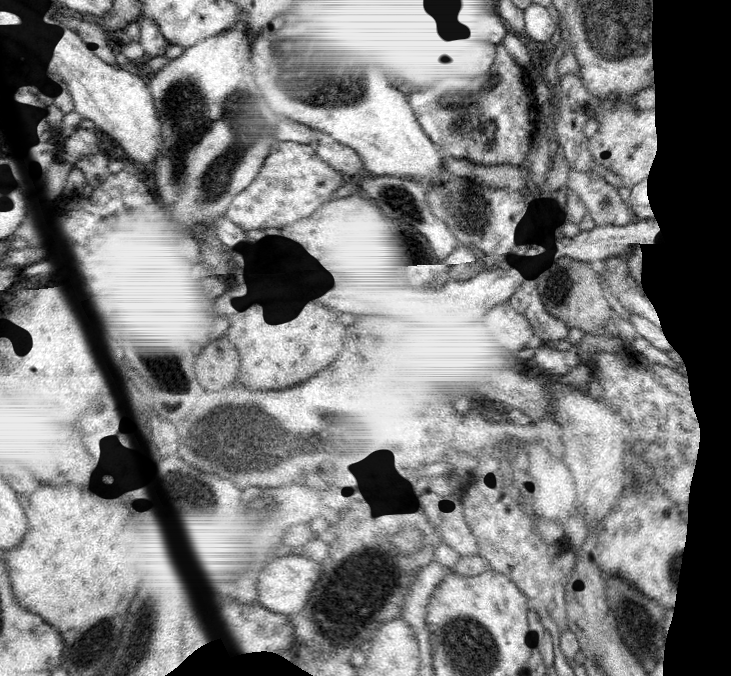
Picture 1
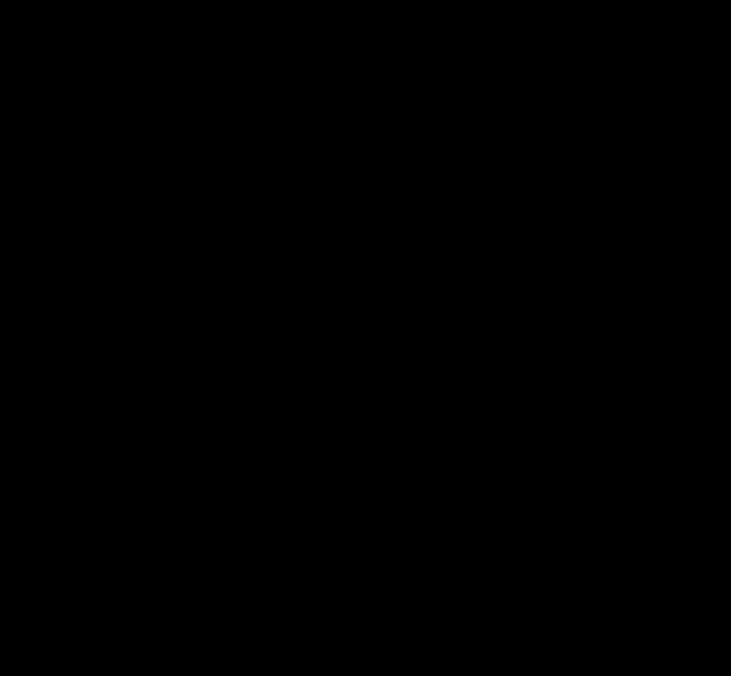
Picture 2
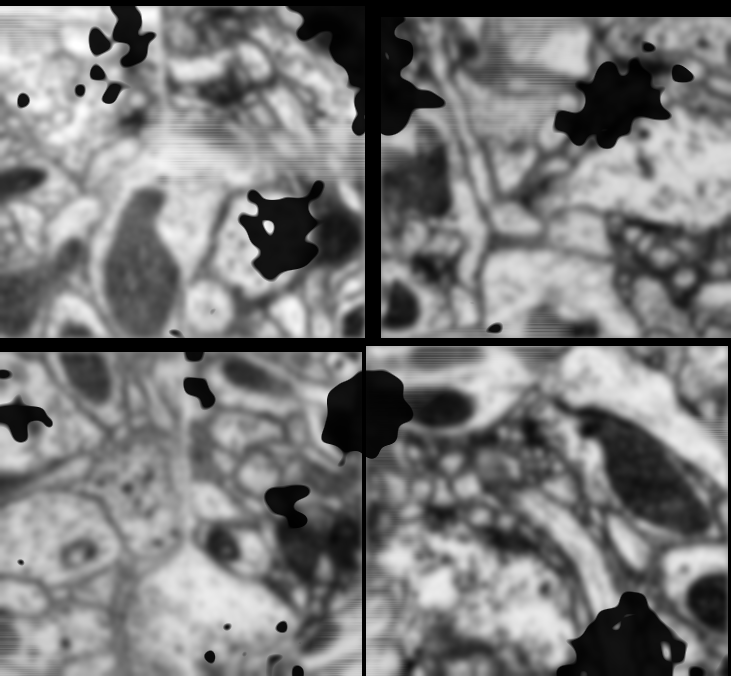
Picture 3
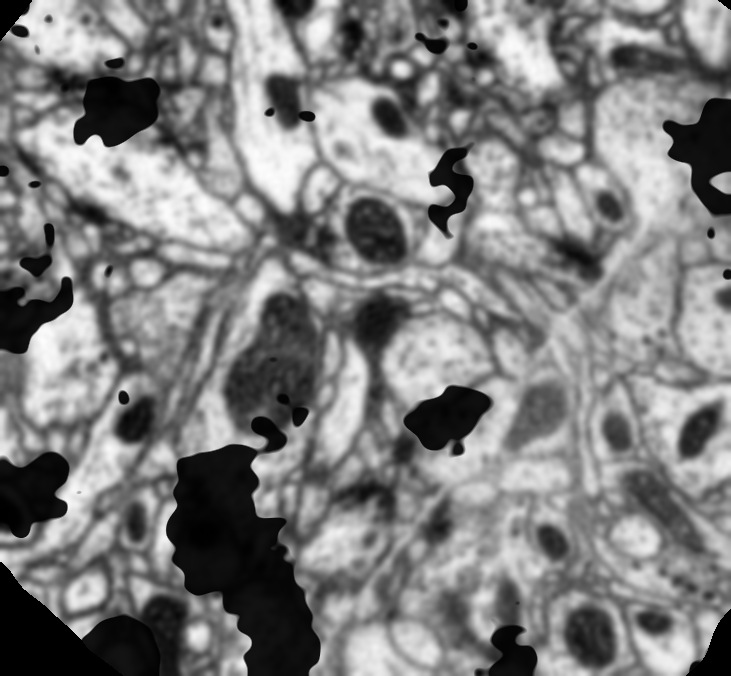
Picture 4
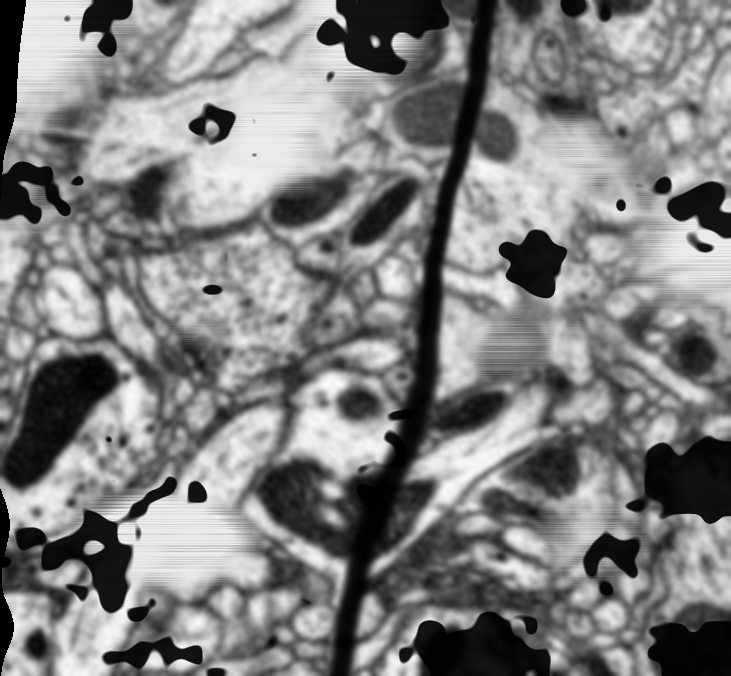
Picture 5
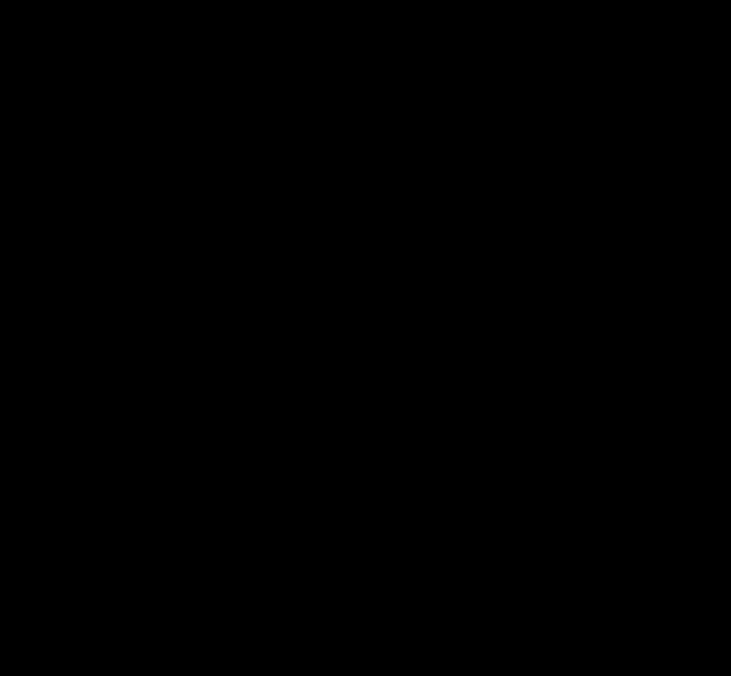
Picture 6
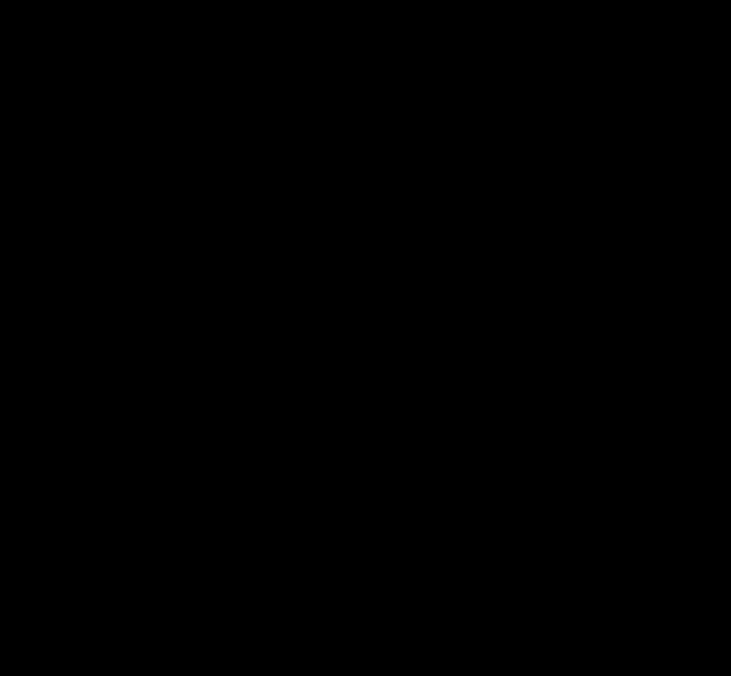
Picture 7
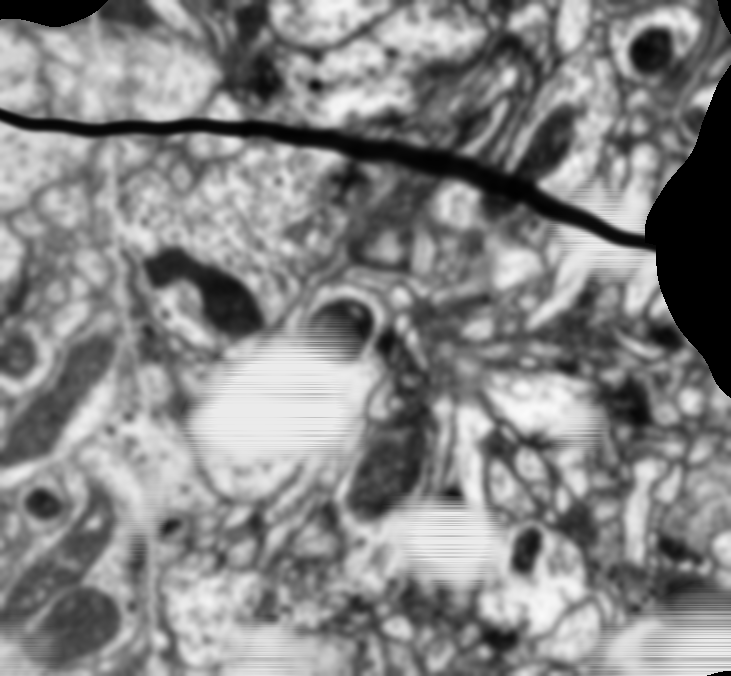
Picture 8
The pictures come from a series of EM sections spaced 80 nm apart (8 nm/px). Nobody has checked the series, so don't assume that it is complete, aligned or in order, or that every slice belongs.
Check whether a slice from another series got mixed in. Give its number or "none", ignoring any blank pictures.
none

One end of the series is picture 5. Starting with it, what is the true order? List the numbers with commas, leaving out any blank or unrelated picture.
5, 1, 3, 4, 8

